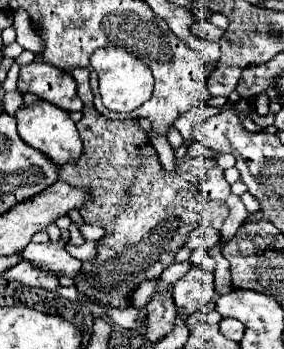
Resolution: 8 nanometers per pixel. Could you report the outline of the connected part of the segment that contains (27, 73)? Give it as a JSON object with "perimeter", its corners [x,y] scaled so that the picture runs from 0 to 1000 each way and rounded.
{"perimeter":[[[137,169],[74,192],[60,255],[67,266],[109,261],[137,284],[158,284],[229,318],[292,312],[292,289],[271,272],[271,232],[243,209],[208,203]]]}

